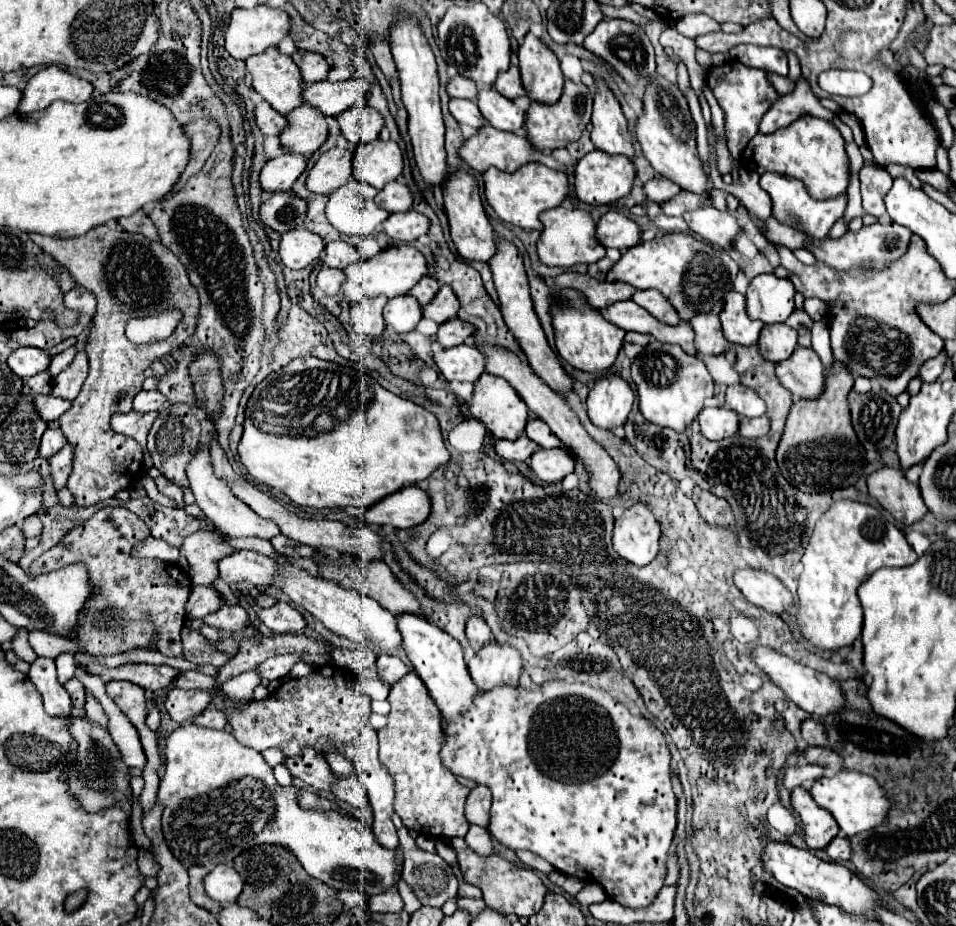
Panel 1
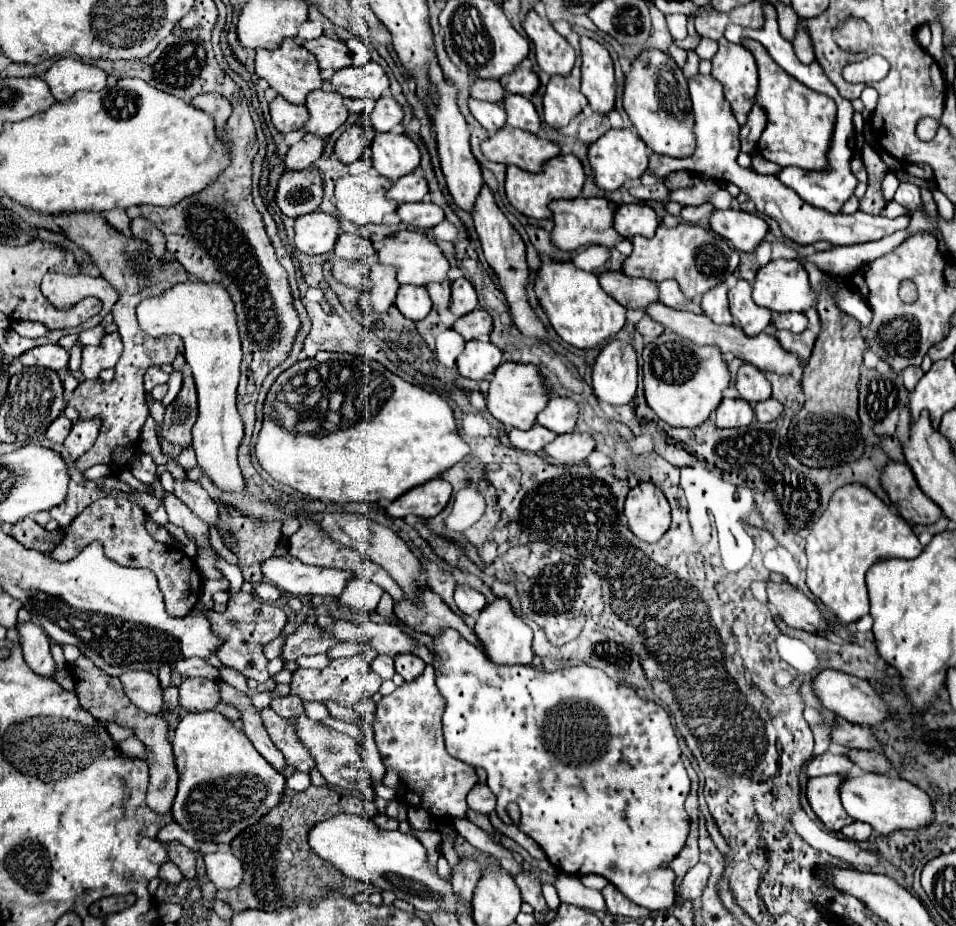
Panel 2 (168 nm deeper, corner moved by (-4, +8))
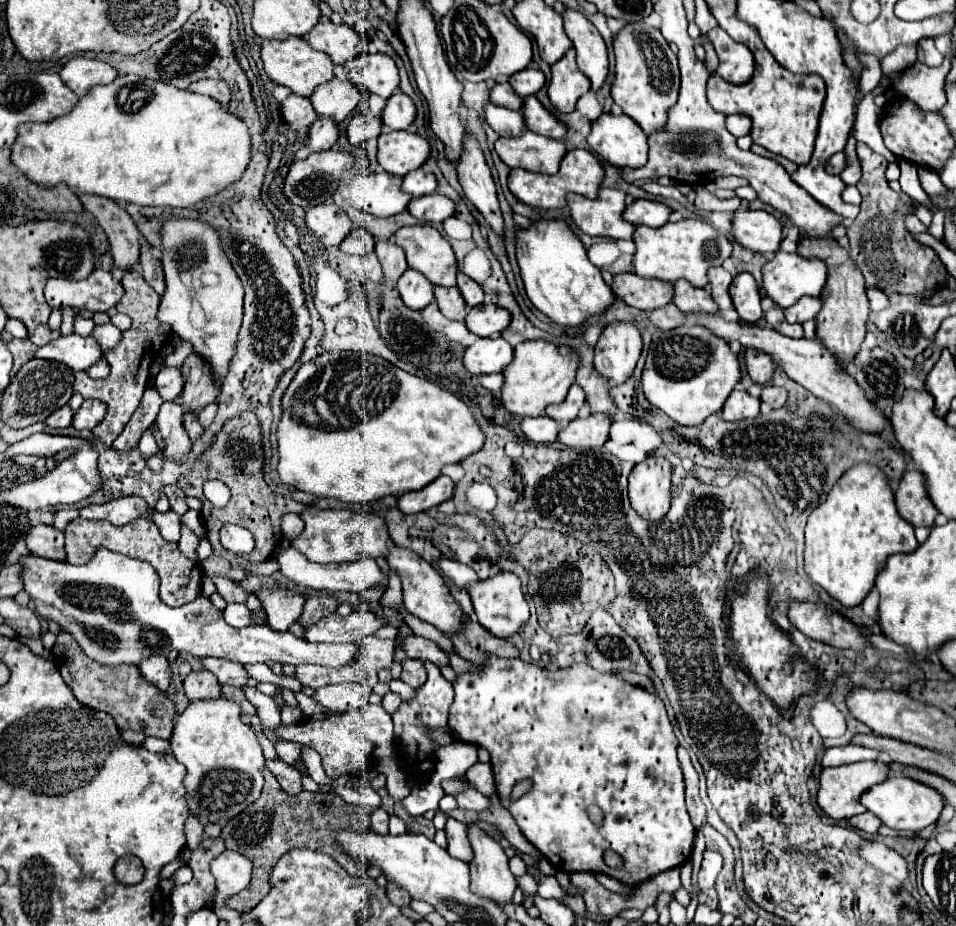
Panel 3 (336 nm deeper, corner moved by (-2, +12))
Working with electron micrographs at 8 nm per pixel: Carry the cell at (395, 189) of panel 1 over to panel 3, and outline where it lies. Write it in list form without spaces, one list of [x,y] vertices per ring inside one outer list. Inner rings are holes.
[[[424,164],[418,170],[412,170],[404,176],[402,180],[402,190],[408,192],[410,196],[426,196],[432,194],[436,190],[436,178],[432,174],[432,170]]]

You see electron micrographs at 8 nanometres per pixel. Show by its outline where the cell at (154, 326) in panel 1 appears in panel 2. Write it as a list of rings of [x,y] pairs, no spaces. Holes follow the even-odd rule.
[[[188,280],[180,282],[174,288],[168,288],[166,292],[142,300],[138,306],[138,322],[140,328],[148,336],[164,336],[164,334],[178,334],[186,348],[186,362],[192,370],[192,376],[196,380],[198,388],[198,420],[192,428],[192,446],[198,456],[198,466],[212,478],[214,484],[218,484],[222,490],[236,490],[244,492],[244,480],[236,462],[236,450],[244,438],[244,426],[240,422],[238,410],[236,410],[236,388],[240,380],[240,360],[242,360],[242,344],[238,336],[238,324],[236,324],[236,310],[234,302],[228,294],[228,290],[222,284],[216,282],[202,282],[202,280]]]

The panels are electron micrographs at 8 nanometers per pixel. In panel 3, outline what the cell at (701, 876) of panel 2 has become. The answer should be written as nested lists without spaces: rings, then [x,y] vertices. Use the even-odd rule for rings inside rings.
[[[704,852],[702,868],[698,872],[698,886],[700,886],[700,890],[712,888],[720,870],[722,870],[722,856],[718,852]]]

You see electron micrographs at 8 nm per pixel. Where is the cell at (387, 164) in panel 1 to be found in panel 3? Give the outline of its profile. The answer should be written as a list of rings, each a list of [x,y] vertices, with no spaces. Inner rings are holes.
[[[388,132],[378,136],[378,164],[394,176],[406,176],[430,156],[430,144],[416,132]]]

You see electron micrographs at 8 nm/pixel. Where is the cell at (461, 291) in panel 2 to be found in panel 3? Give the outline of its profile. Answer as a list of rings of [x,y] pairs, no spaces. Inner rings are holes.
[[[458,272],[458,284],[456,284],[456,286],[458,286],[460,294],[464,296],[468,308],[482,304],[482,300],[484,300],[484,292],[482,292],[482,288],[480,288],[478,282],[474,282],[474,280],[468,278],[466,274]]]

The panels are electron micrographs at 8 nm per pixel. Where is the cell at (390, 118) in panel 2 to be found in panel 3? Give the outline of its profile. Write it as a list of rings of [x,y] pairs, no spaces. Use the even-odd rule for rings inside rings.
[[[398,90],[386,100],[386,106],[380,118],[382,118],[382,124],[386,124],[392,130],[408,130],[416,118],[414,102]]]

